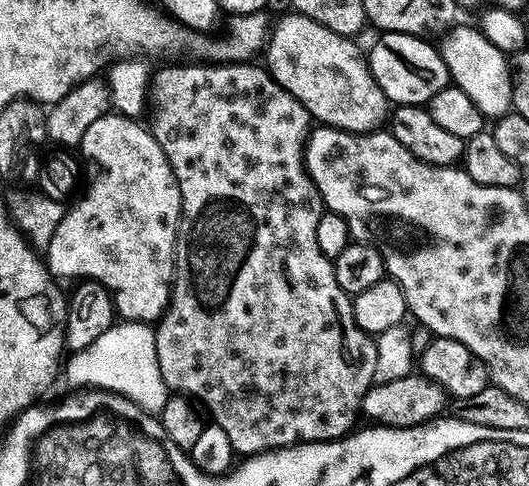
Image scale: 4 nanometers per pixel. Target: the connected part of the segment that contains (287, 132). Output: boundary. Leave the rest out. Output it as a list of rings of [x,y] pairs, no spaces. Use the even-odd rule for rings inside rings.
[[[165,64],[161,71],[152,75],[149,90],[147,93],[147,110],[153,113],[153,119],[147,122],[148,129],[152,130],[155,140],[159,144],[159,148],[163,148],[163,156],[167,156],[169,166],[173,169],[175,180],[179,184],[179,192],[181,193],[181,222],[177,225],[177,249],[175,251],[175,269],[173,271],[173,289],[169,292],[169,307],[165,309],[159,321],[156,323],[155,329],[155,352],[159,356],[159,372],[163,372],[163,380],[170,391],[184,394],[195,399],[204,409],[209,409],[208,417],[215,425],[223,428],[227,432],[227,437],[231,440],[231,448],[234,452],[241,456],[251,454],[261,454],[264,450],[277,450],[281,446],[295,446],[298,442],[332,442],[334,438],[344,438],[358,425],[357,418],[361,414],[361,405],[363,404],[363,396],[368,392],[369,387],[374,385],[373,377],[375,376],[375,356],[377,355],[377,343],[367,332],[363,332],[359,328],[359,324],[355,324],[355,316],[353,315],[353,304],[350,295],[343,292],[343,288],[339,288],[339,280],[335,280],[335,272],[330,258],[323,256],[323,252],[319,252],[319,240],[315,236],[315,232],[319,228],[319,220],[323,213],[323,203],[321,201],[321,193],[315,188],[315,184],[311,180],[309,171],[305,169],[305,143],[311,133],[311,119],[307,108],[303,108],[303,104],[299,104],[299,100],[295,100],[295,96],[291,96],[291,92],[287,92],[270,76],[268,69],[264,65],[258,64]]]

